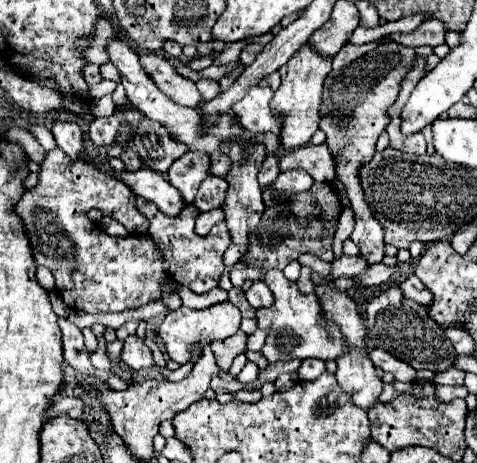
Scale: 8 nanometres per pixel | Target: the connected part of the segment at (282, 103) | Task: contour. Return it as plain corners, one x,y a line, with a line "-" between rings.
305,44
299,48
299,52
293,54
293,58
279,68
281,74
281,86
275,92
273,108
279,108
283,114
283,130
281,130
281,144
285,150
295,150
299,146
305,146
311,136
315,134
319,126
319,106
321,106
321,92
323,92
323,80
331,72
331,58
323,58
319,52
309,48

